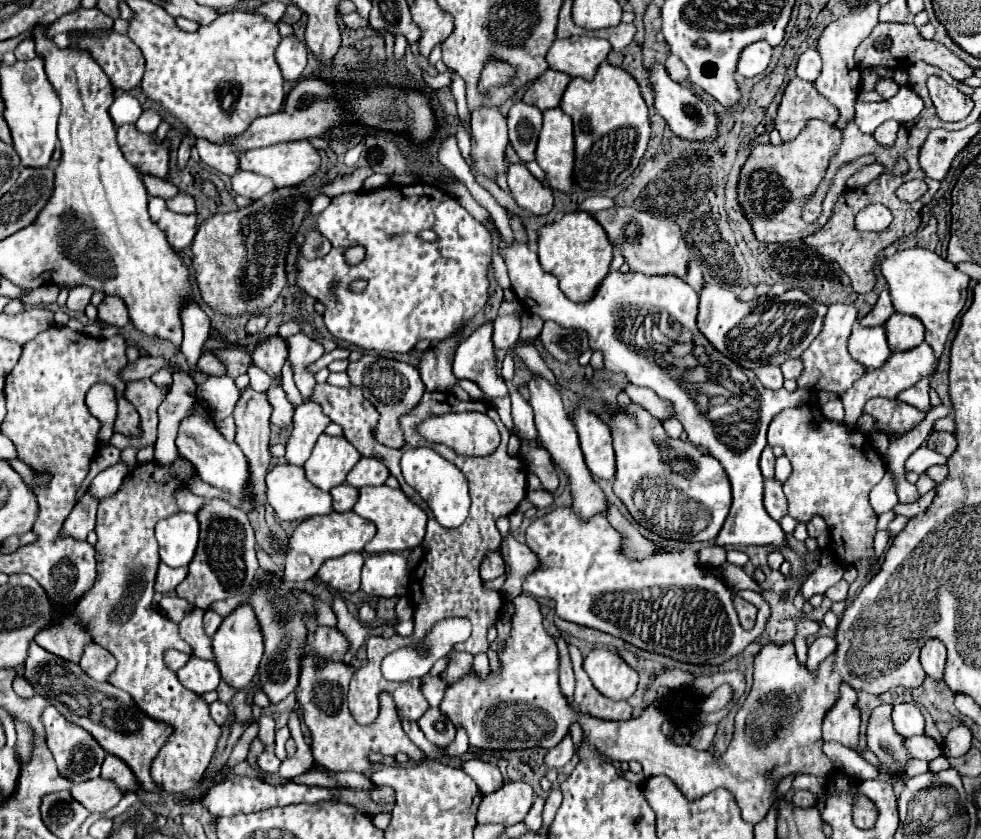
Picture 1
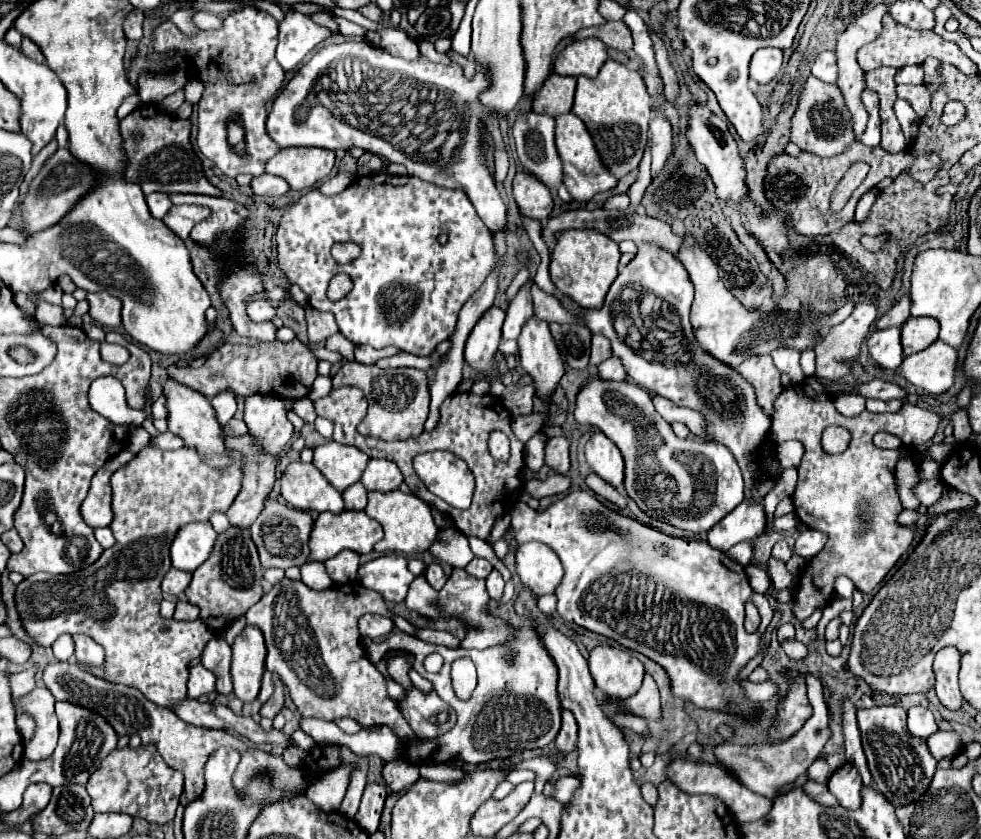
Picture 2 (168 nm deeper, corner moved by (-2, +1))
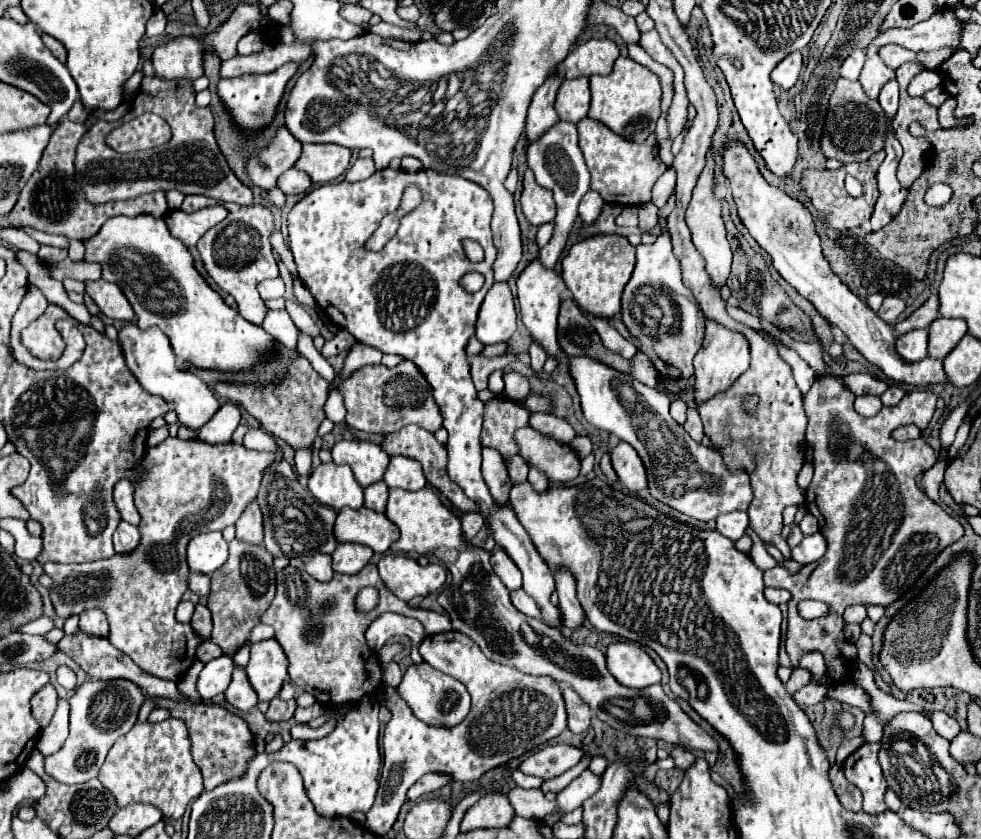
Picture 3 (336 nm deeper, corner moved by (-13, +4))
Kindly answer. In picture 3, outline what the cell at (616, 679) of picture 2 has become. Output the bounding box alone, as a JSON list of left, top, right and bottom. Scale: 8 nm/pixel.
[607,642,661,688]

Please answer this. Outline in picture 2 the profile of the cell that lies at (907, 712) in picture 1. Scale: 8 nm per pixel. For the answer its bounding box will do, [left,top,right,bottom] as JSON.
[908,707,938,737]

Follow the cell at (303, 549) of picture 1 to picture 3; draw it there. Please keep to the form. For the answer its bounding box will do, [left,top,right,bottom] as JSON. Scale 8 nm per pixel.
[335,506,399,554]

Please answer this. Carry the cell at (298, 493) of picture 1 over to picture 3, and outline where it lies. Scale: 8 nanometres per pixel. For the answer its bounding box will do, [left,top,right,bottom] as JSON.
[309,462,363,510]

